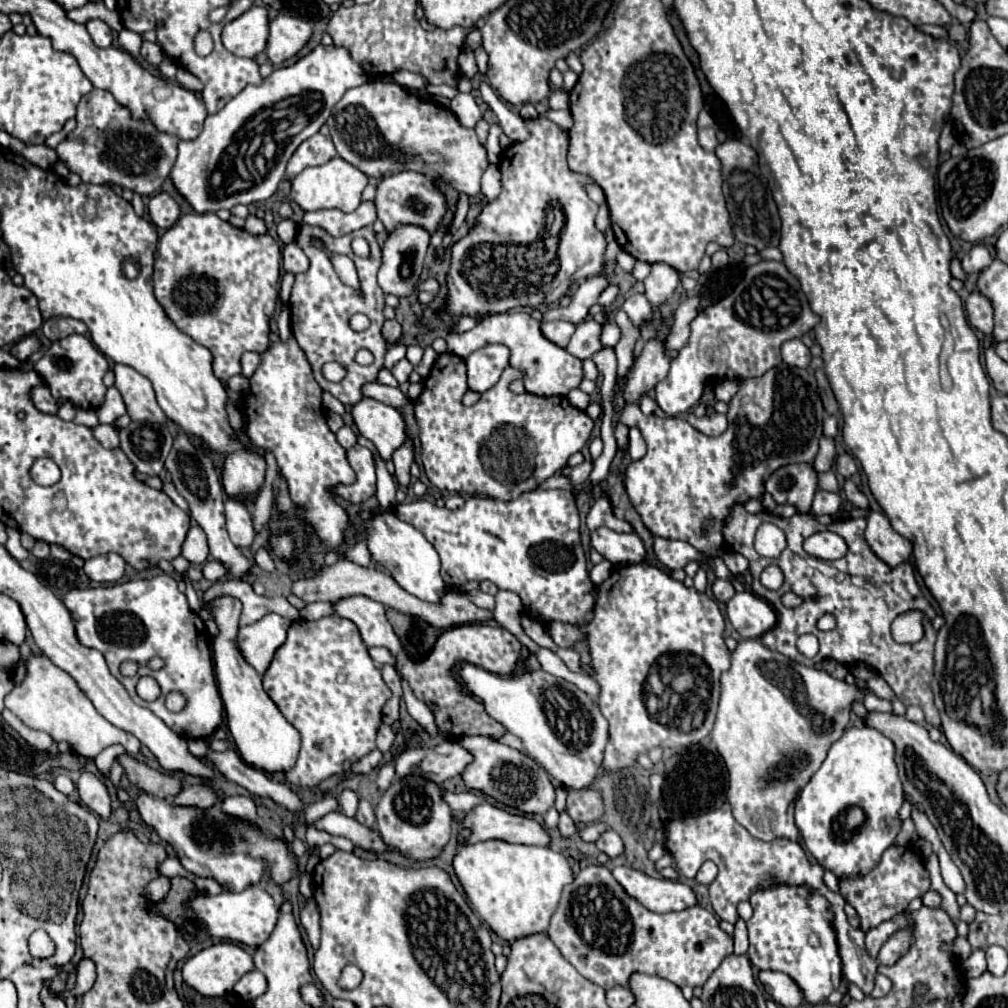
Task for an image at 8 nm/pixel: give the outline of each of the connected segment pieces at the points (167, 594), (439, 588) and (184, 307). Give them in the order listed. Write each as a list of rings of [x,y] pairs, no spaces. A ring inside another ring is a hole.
[[[162,574],[150,580],[128,580],[104,588],[72,590],[64,598],[64,606],[76,622],[78,640],[104,654],[110,672],[122,682],[136,704],[150,708],[168,728],[184,738],[206,738],[214,734],[222,722],[222,698],[214,678],[206,626],[199,615],[190,610],[188,600],[184,592],[178,590],[172,574]],[[156,656],[164,660],[164,668],[160,670],[148,668],[148,662]],[[126,660],[140,664],[132,678],[120,674],[120,664]],[[142,676],[152,676],[160,684],[162,694],[158,700],[146,702],[134,692],[134,686]],[[170,692],[184,694],[186,706],[182,712],[170,712],[164,706]]]
[[[386,510],[382,514],[376,514],[366,522],[368,530],[368,548],[372,552],[372,560],[376,560],[382,568],[386,568],[392,578],[412,596],[438,604],[442,596],[446,594],[446,584],[440,576],[440,556],[434,550],[434,546],[418,532],[414,526],[402,522],[394,512]]]
[[[186,214],[162,234],[152,282],[156,300],[176,328],[212,352],[212,372],[218,380],[226,382],[240,372],[240,356],[244,352],[264,352],[270,346],[268,320],[277,306],[280,286],[280,248],[270,234],[252,236],[220,220],[216,214]]]

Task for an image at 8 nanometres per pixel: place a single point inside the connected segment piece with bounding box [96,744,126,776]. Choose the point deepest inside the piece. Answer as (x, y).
(104, 760)

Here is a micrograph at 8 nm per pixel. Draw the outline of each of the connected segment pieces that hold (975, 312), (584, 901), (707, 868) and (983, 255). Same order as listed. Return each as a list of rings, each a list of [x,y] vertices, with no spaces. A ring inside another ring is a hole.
[[[972,292],[965,301],[965,310],[968,322],[984,334],[992,334],[992,306],[989,300],[979,292]]]
[[[606,866],[582,868],[574,882],[562,890],[548,936],[584,978],[604,990],[614,986],[628,988],[634,972],[670,980],[678,988],[696,988],[732,954],[732,936],[720,928],[714,914],[702,906],[668,914],[650,912],[626,894]],[[592,888],[598,888],[598,892],[594,894]]]
[[[704,862],[704,864],[700,866],[698,874],[696,874],[696,882],[698,882],[698,884],[704,884],[704,886],[710,886],[710,884],[714,882],[716,874],[718,874],[716,864],[714,864],[714,862]]]
[[[976,244],[974,250],[970,250],[970,252],[962,258],[962,268],[964,268],[966,274],[982,272],[992,260],[994,260],[994,256],[988,252],[988,248],[984,248],[982,244]]]

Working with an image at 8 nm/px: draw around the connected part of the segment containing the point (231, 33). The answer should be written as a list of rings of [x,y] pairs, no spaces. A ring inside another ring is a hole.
[[[252,6],[240,18],[228,22],[222,32],[224,46],[244,58],[254,58],[266,48],[270,16],[264,6]]]

